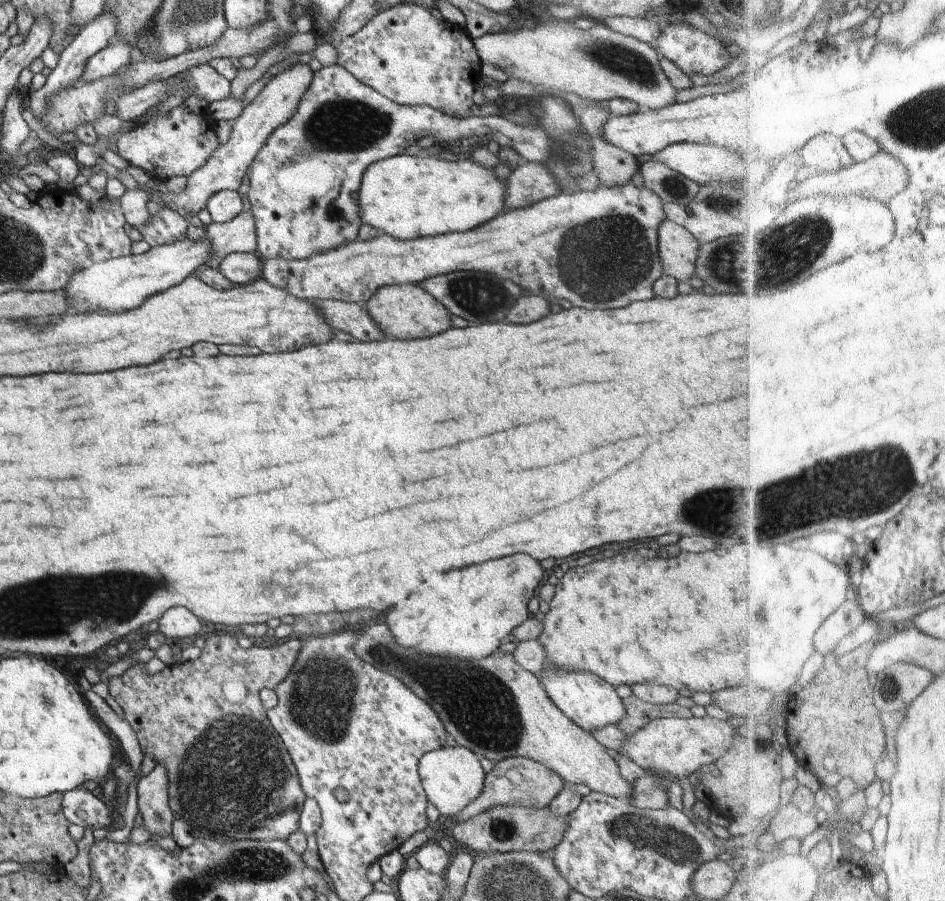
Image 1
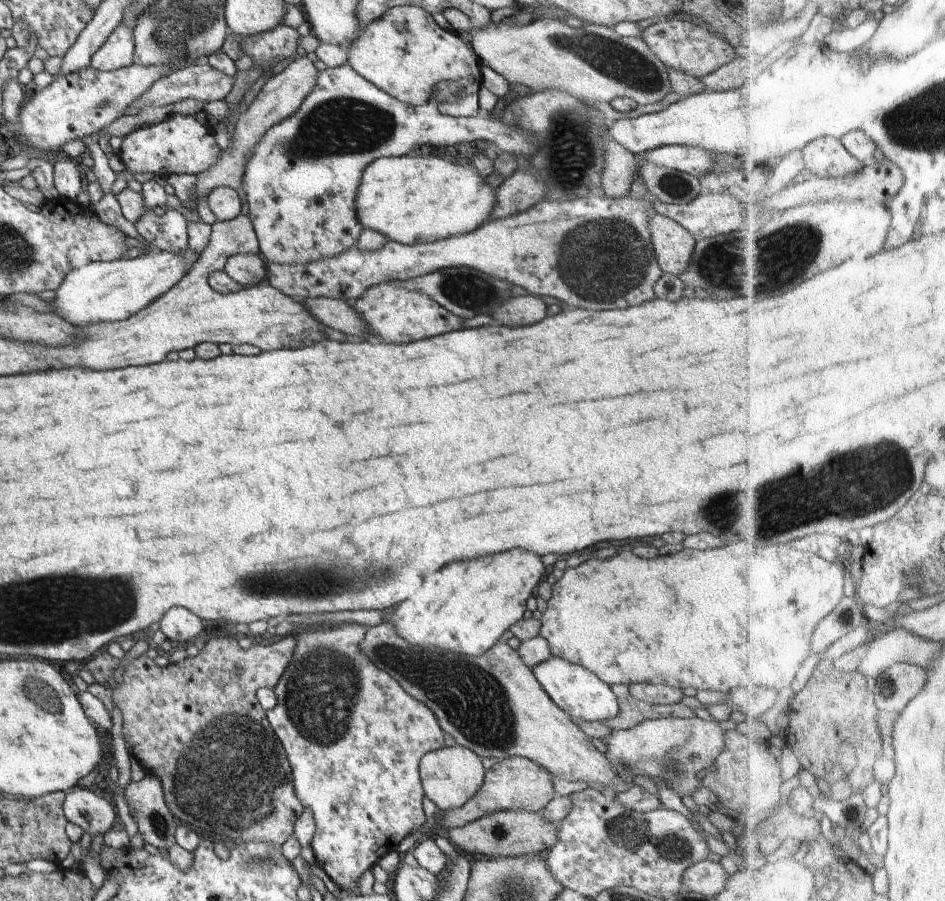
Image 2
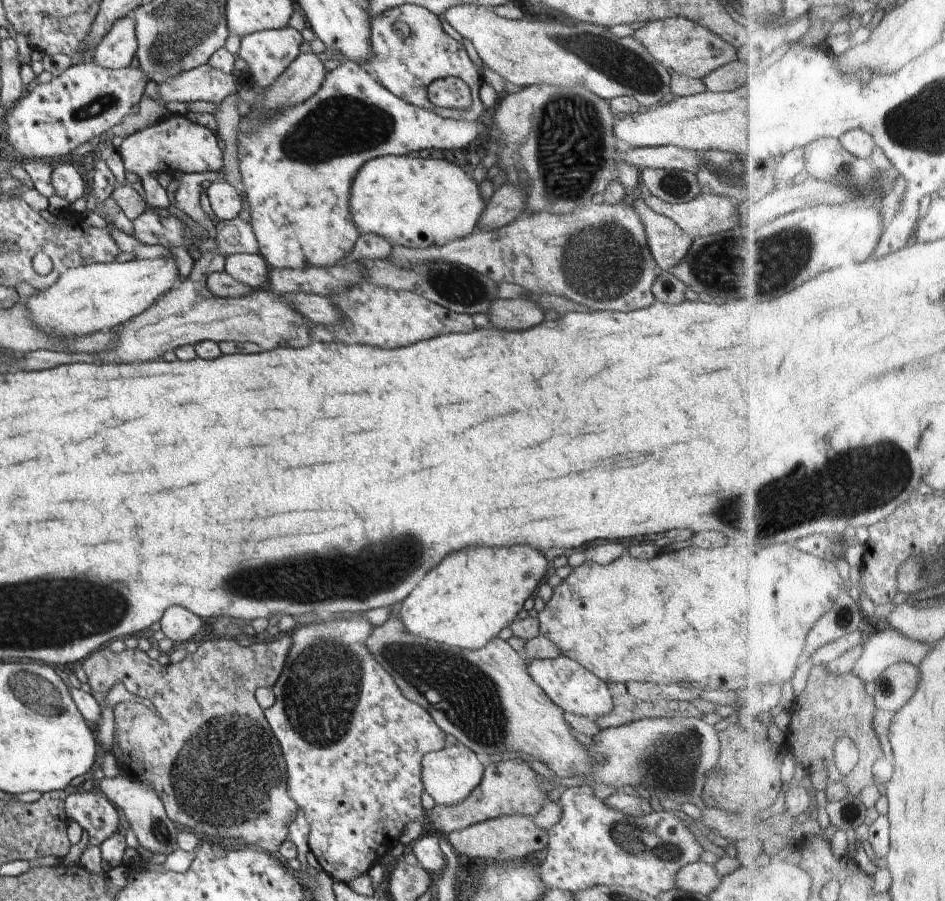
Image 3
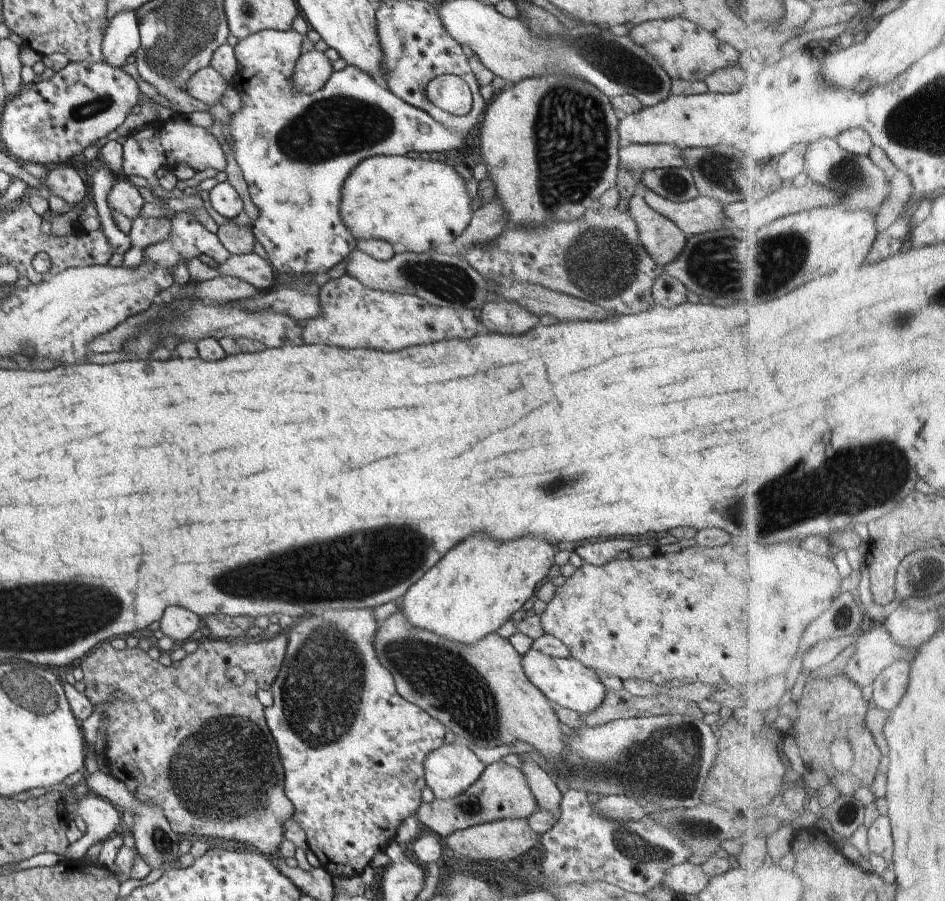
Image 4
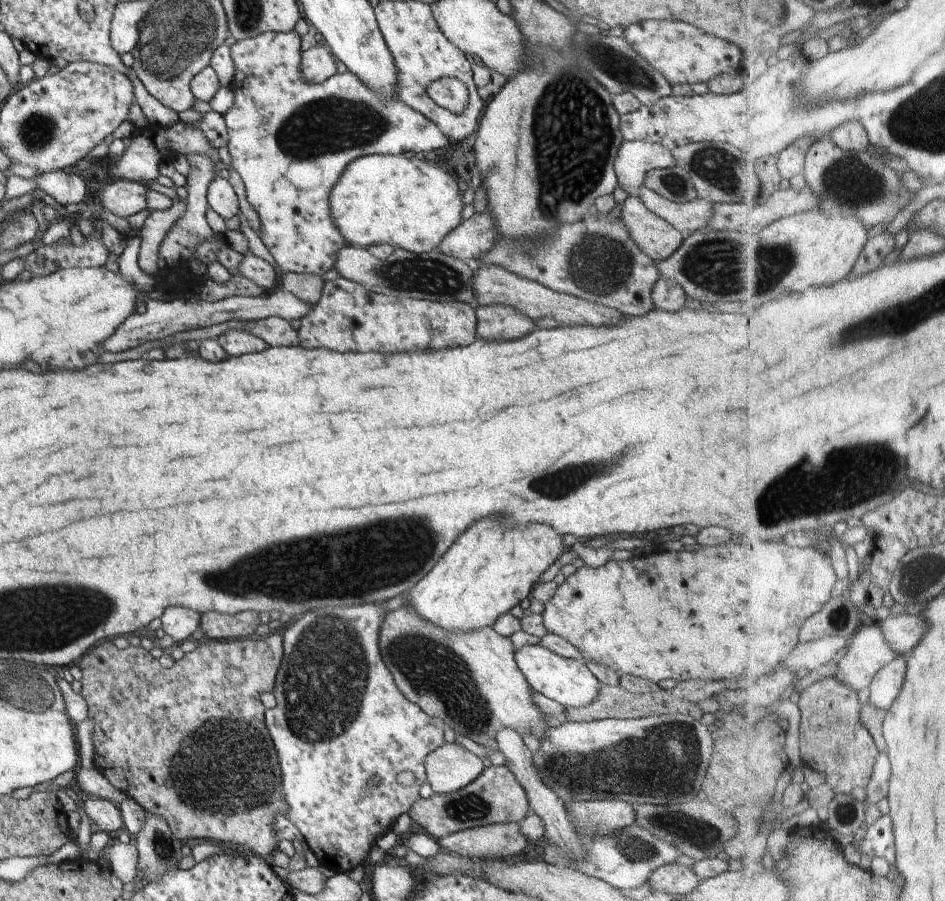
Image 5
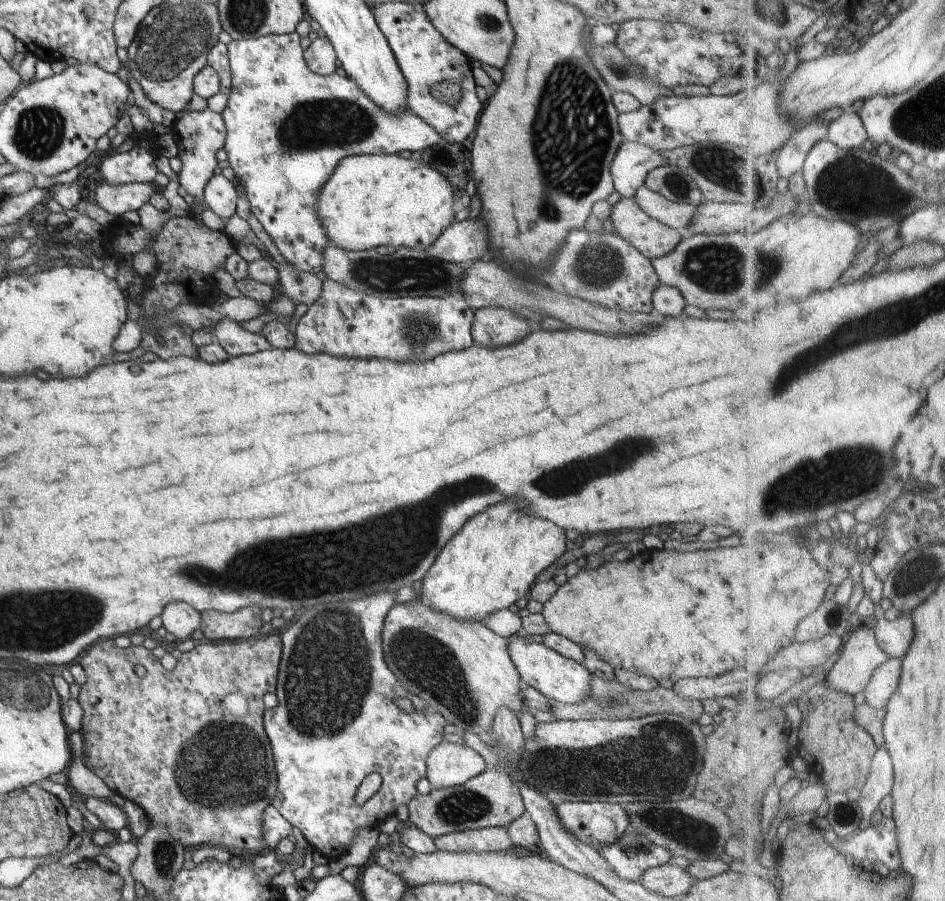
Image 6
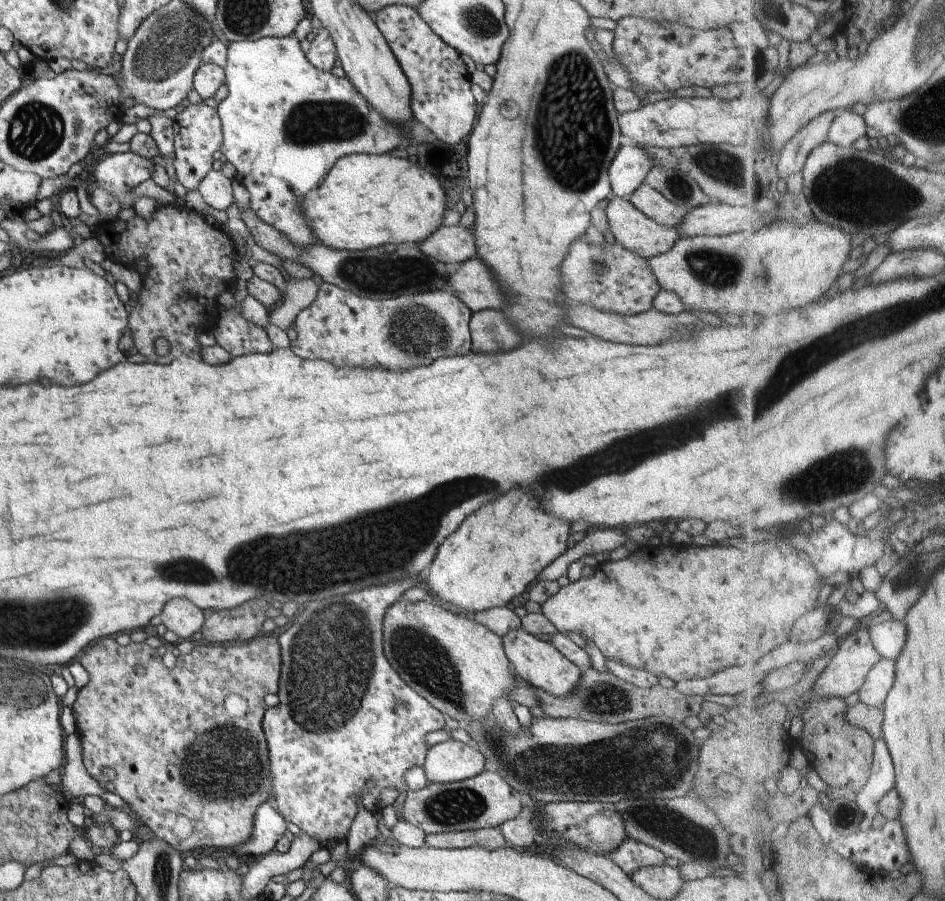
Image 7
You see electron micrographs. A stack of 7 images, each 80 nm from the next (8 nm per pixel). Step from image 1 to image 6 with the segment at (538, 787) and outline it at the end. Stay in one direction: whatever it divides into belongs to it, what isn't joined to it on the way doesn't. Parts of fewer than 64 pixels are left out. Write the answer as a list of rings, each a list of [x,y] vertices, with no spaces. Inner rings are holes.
[[[491,766],[464,784],[432,789],[428,794],[418,793],[407,802],[407,807],[410,824],[423,830],[433,839],[446,833],[476,828],[506,827],[525,811],[521,792],[514,780],[507,771]]]

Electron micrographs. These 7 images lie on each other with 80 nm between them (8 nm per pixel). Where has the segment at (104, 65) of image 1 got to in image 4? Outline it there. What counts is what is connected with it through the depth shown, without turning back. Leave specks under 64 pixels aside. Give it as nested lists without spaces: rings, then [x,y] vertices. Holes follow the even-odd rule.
[[[135,11],[118,12],[109,20],[102,41],[104,61],[110,66],[124,66],[126,58],[141,47],[141,33]]]

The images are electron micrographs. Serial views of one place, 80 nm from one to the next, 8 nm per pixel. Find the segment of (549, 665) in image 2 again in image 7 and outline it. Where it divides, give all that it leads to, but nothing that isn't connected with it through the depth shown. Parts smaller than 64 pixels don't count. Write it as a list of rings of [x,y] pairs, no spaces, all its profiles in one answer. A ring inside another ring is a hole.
[[[522,626],[513,631],[508,631],[500,638],[513,670],[526,683],[560,698],[575,691],[582,670],[571,660],[568,660],[550,641],[540,640],[540,638],[526,632]]]

